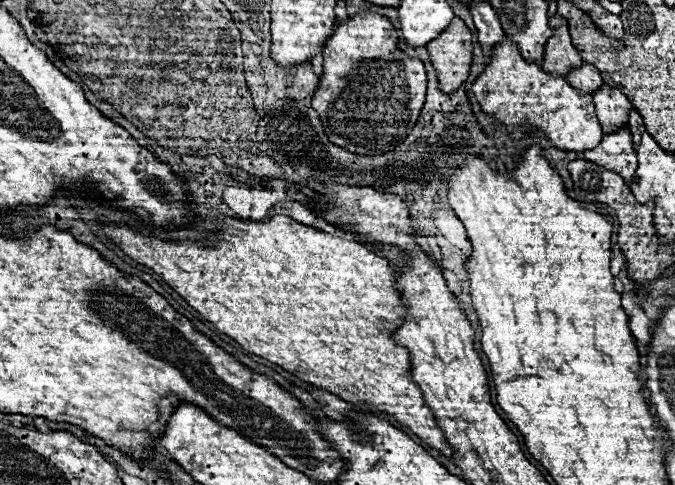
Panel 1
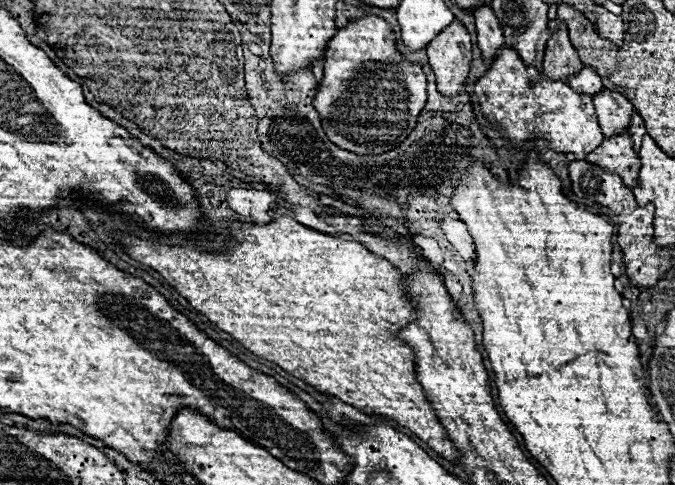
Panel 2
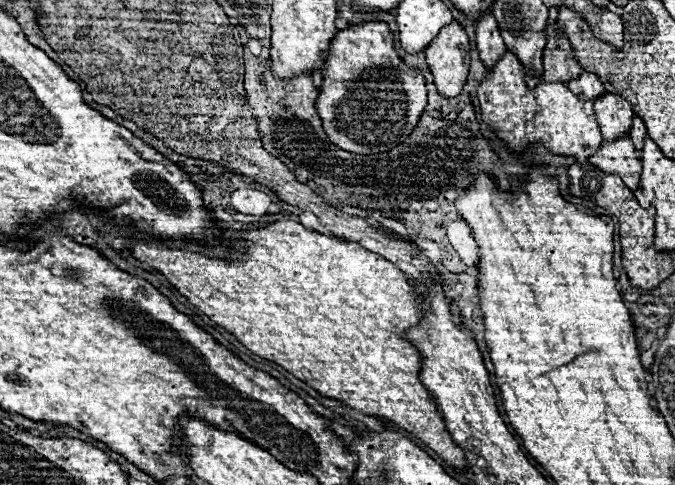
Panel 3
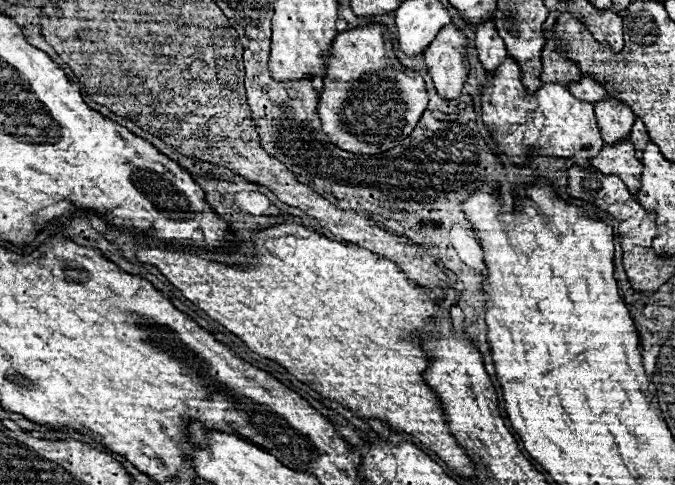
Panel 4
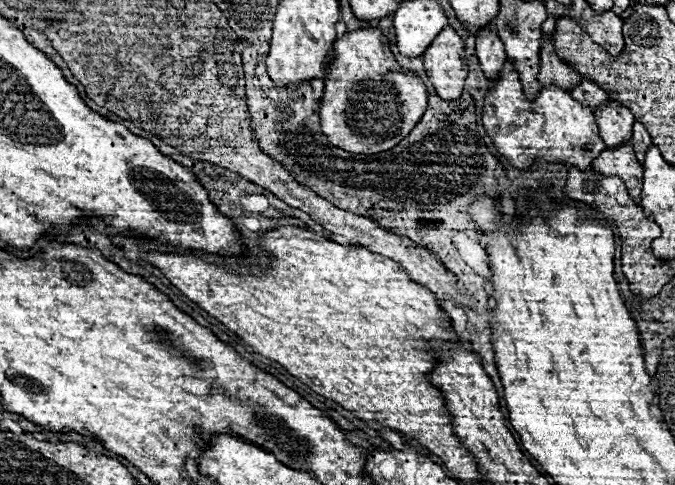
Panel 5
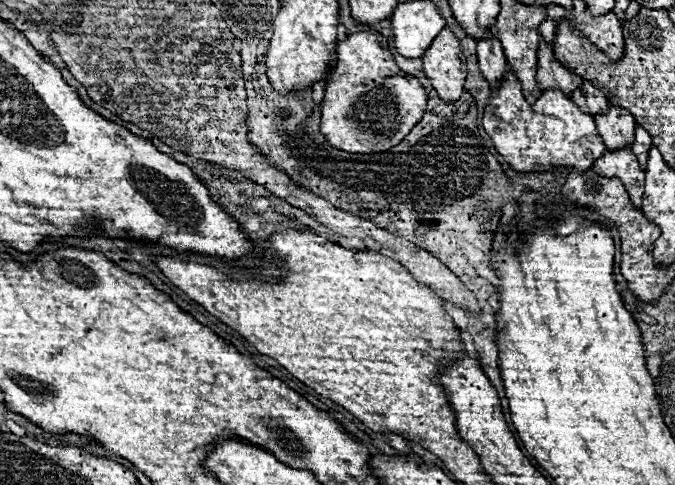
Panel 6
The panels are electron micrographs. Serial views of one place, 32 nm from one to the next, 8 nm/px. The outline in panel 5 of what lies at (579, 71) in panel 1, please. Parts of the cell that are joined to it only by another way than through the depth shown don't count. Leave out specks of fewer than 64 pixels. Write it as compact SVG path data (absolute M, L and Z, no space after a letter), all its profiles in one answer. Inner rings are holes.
M586 78L578 86L574 86L570 94L574 100L578 100L584 106L590 106L592 110L596 110L596 106L606 104L608 100L608 94L600 86L596 86L592 80L586 80Z

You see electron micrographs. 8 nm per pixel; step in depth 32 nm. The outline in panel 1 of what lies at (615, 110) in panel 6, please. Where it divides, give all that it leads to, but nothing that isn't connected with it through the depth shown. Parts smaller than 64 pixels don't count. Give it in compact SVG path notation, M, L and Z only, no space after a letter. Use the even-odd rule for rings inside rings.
M602 84L594 92L594 104L596 104L596 116L606 134L626 126L632 104L618 88L610 88L608 84Z

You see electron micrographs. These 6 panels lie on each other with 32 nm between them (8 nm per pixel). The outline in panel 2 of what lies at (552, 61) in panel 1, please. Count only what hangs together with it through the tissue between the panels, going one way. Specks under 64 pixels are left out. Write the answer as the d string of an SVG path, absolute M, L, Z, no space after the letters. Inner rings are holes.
M564 22L554 30L552 38L546 44L546 54L544 54L544 74L548 78L558 78L566 80L572 74L576 74L582 68L582 62L578 58L578 52L570 44L568 30Z

